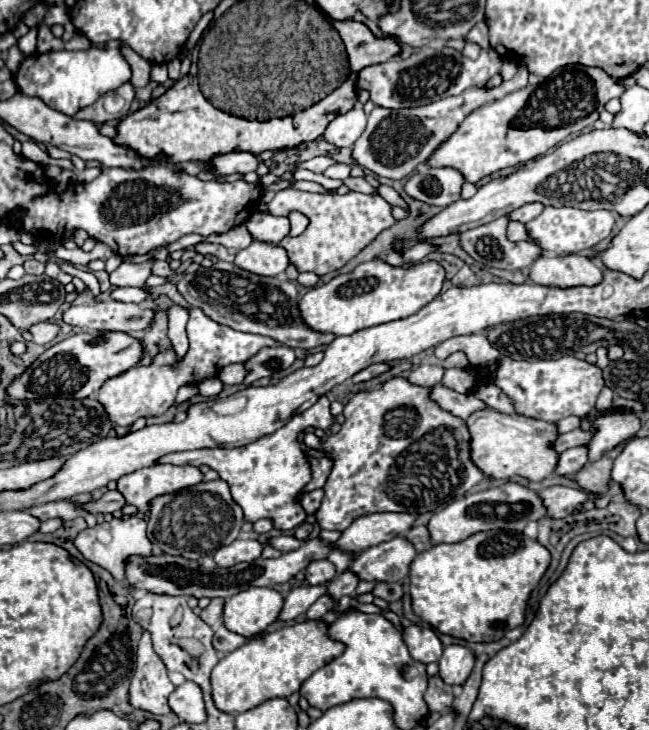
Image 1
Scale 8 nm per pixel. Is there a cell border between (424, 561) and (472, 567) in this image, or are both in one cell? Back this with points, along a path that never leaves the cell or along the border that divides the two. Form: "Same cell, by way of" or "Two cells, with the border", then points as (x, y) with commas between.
Same cell, by way of (450, 564)

